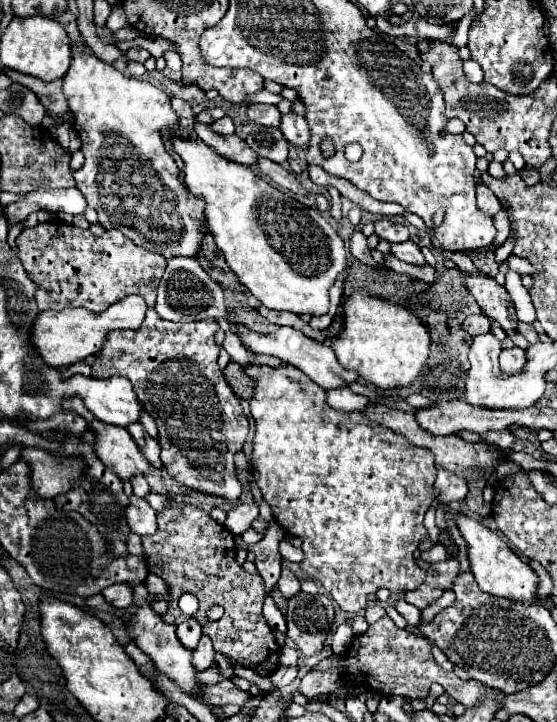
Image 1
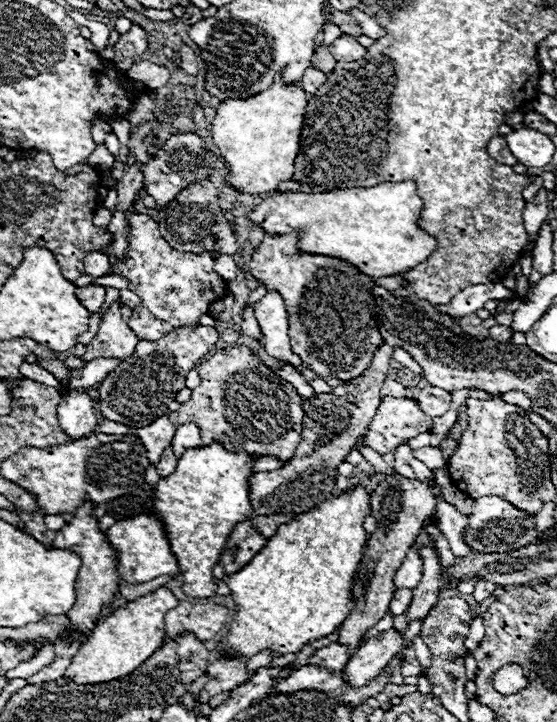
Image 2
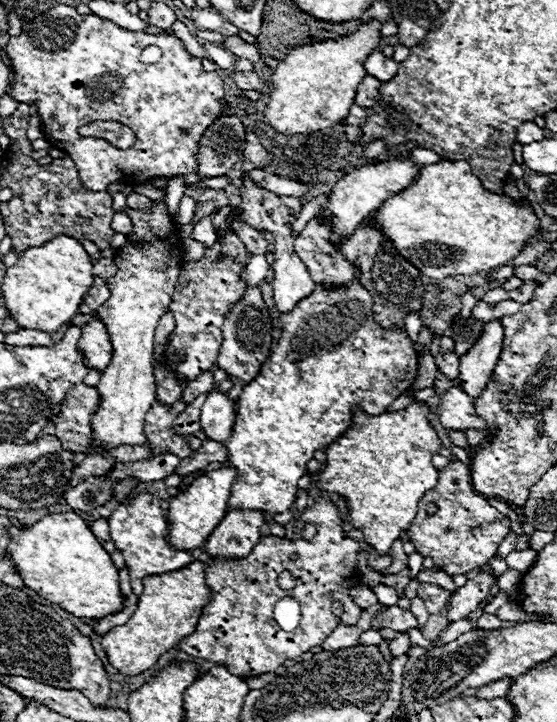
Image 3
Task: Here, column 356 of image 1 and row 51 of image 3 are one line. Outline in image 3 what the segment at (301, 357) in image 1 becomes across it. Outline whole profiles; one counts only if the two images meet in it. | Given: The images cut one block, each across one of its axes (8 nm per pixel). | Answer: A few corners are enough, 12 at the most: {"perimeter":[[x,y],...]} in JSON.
{"perimeter":[[378,50],[364,62],[366,74],[388,82],[396,76],[398,62]]}

